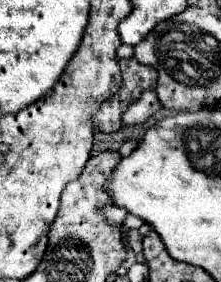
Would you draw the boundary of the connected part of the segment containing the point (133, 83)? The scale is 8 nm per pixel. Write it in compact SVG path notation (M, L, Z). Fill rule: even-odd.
M135 57L121 59L119 67L123 71L121 93L125 93L125 99L129 99L129 103L133 103L137 99L137 93L147 91L147 89L155 89L157 71L153 67L141 65Z

